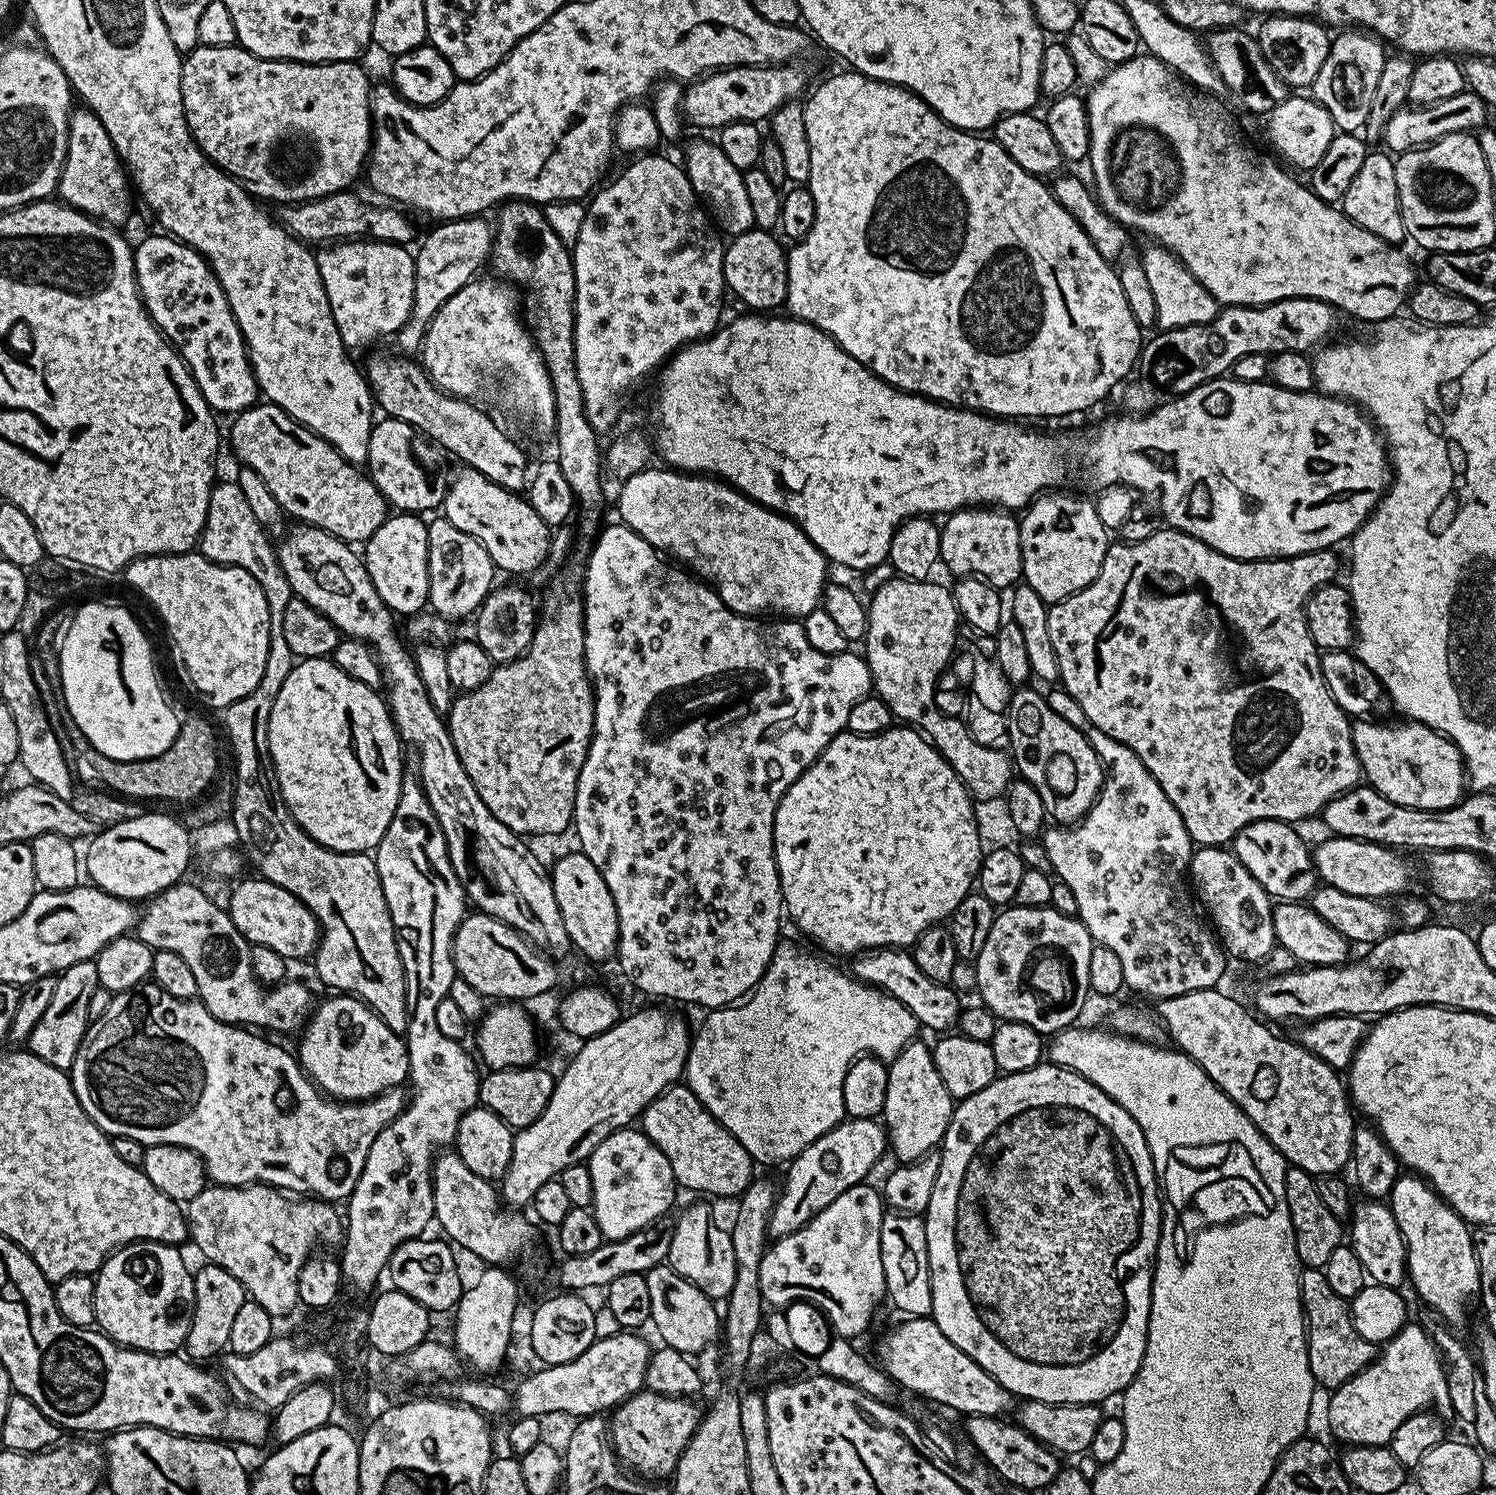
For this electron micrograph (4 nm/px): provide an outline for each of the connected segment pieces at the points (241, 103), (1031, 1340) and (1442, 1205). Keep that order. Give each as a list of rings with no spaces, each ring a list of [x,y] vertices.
[[[200,44],[187,53],[182,60],[182,106],[188,129],[196,139],[196,145],[218,167],[224,169],[244,191],[261,201],[273,200],[276,206],[304,204],[335,192],[343,192],[356,175],[363,173],[372,151],[372,94],[368,76],[351,60],[329,60],[327,64],[299,64],[296,60],[267,60],[247,52],[239,46],[206,46]]]
[[[1045,1062],[1045,1064],[1033,1063],[1031,1066],[1022,1069],[1020,1072],[997,1075],[995,1080],[990,1082],[978,1094],[970,1094],[964,1100],[959,1101],[953,1107],[952,1117],[948,1123],[948,1129],[943,1140],[938,1145],[940,1154],[940,1165],[938,1166],[938,1179],[934,1181],[934,1190],[930,1193],[930,1206],[922,1213],[924,1225],[926,1226],[926,1254],[928,1255],[928,1269],[930,1270],[930,1286],[932,1287],[932,1314],[930,1319],[962,1350],[962,1354],[970,1354],[982,1370],[986,1370],[1006,1390],[1012,1392],[1013,1397],[1024,1400],[1041,1400],[1047,1404],[1100,1404],[1107,1396],[1119,1397],[1125,1388],[1130,1386],[1134,1374],[1138,1374],[1138,1366],[1142,1366],[1142,1358],[1146,1354],[1146,1338],[1150,1326],[1150,1306],[1152,1305],[1152,1274],[1156,1267],[1156,1247],[1160,1241],[1160,1222],[1162,1219],[1162,1196],[1158,1191],[1158,1177],[1154,1170],[1152,1155],[1148,1149],[1148,1143],[1144,1137],[1142,1126],[1114,1102],[1094,1082],[1090,1082],[1084,1076],[1080,1076],[1071,1068],[1061,1068],[1059,1064]]]
[[[1401,1174],[1394,1182],[1390,1207],[1398,1230],[1404,1235],[1408,1247],[1408,1274],[1412,1286],[1420,1295],[1419,1303],[1439,1314],[1453,1326],[1459,1326],[1468,1312],[1468,1303],[1480,1291],[1480,1262],[1476,1258],[1474,1232],[1468,1221],[1461,1218],[1443,1198],[1432,1189],[1427,1180],[1415,1174]]]

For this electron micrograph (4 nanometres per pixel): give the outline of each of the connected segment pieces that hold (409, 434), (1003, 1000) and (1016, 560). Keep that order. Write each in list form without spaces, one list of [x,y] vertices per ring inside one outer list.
[[[380,418],[372,425],[366,472],[393,509],[404,514],[425,514],[431,508],[439,509],[448,493],[450,472],[444,469],[440,456],[441,449],[414,426]]]
[[[1008,906],[997,911],[990,938],[982,946],[982,954],[974,961],[975,991],[980,992],[982,1004],[1001,1021],[1023,1024],[1033,1033],[1055,1034],[1073,1027],[1090,997],[1090,950],[1094,946],[1092,935],[1076,916],[1062,914],[1057,908],[1021,908]]]
[[[969,506],[951,513],[940,530],[940,564],[948,567],[953,577],[979,578],[997,590],[1011,589],[1022,576],[1019,519],[1011,511],[996,506]]]

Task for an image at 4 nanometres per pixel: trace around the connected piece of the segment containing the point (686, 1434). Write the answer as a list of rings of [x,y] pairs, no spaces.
[[[647,1390],[638,1391],[628,1400],[623,1400],[611,1413],[612,1421],[609,1419],[606,1424],[612,1450],[621,1465],[644,1478],[671,1477],[676,1471],[677,1460],[700,1425],[702,1408],[696,1402],[692,1398],[663,1396]]]

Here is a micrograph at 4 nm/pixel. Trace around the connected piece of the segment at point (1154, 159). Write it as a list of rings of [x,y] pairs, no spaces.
[[[1137,54],[1132,59],[1115,65],[1105,74],[1102,82],[1091,85],[1089,92],[1092,93],[1087,93],[1086,107],[1090,122],[1090,150],[1086,164],[1087,167],[1092,167],[1091,183],[1101,207],[1106,214],[1133,233],[1141,232],[1152,239],[1149,241],[1170,250],[1187,266],[1190,274],[1194,274],[1194,278],[1198,278],[1198,282],[1202,282],[1202,286],[1210,290],[1217,305],[1237,304],[1259,308],[1262,304],[1273,304],[1286,298],[1310,298],[1331,304],[1341,313],[1349,312],[1360,320],[1372,320],[1371,322],[1393,319],[1399,313],[1396,311],[1405,307],[1418,278],[1411,262],[1400,253],[1401,249],[1378,238],[1378,234],[1370,234],[1370,230],[1362,230],[1362,226],[1358,226],[1350,217],[1344,215],[1339,207],[1315,196],[1307,183],[1299,184],[1287,167],[1281,166],[1275,159],[1272,161],[1268,156],[1259,156],[1250,145],[1244,144],[1231,114],[1216,101],[1219,99],[1215,95],[1205,94],[1193,88],[1184,77],[1167,68],[1161,60],[1147,54]]]

